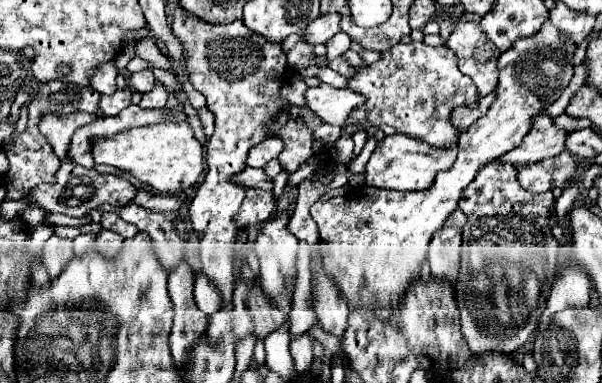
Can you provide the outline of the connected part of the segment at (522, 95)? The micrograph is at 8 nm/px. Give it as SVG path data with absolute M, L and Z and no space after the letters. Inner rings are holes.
M547 20L547 24L537 32L537 36L521 38L517 40L505 54L499 58L499 86L497 86L497 98L489 106L487 114L481 116L465 134L459 136L459 156L451 170L439 172L433 186L429 190L421 192L393 192L383 188L371 188L361 186L349 190L345 196L329 198L329 200L317 200L311 206L311 218L317 222L321 232L323 250L327 250L323 260L323 266L327 274L333 278L335 286L339 288L341 296L345 298L349 310L371 310L377 318L387 322L393 312L399 310L399 302L407 288L419 278L421 262L427 256L427 244L435 230L439 230L441 224L449 218L449 214L457 208L457 202L461 198L463 188L475 178L477 170L485 162L493 162L501 158L505 152L513 150L521 144L525 134L533 126L533 118L543 112L547 106L551 106L561 92L569 86L573 78L573 54L577 50L577 44L569 40L559 40L559 30Z

